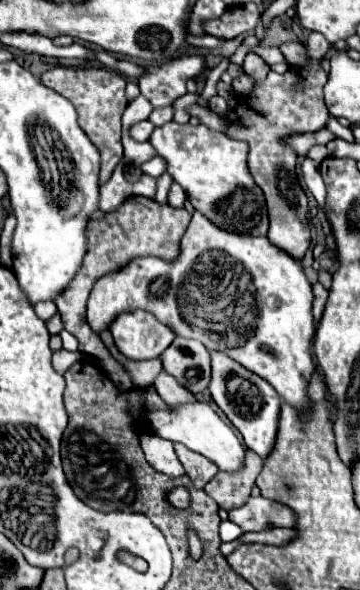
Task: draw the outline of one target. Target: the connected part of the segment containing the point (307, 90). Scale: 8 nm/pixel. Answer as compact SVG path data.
M311 34L305 42L307 64L289 66L285 74L269 70L265 80L253 80L253 90L247 96L233 94L227 100L227 112L221 114L225 134L229 134L229 138L243 140L249 146L249 170L257 186L263 190L269 210L267 238L293 258L305 256L311 244L311 230L307 222L307 196L297 180L297 154L293 154L281 138L285 138L285 134L305 134L327 126L329 110L325 110L323 102L327 74L321 68L321 60L327 56L329 48L331 44L325 42L323 34Z

